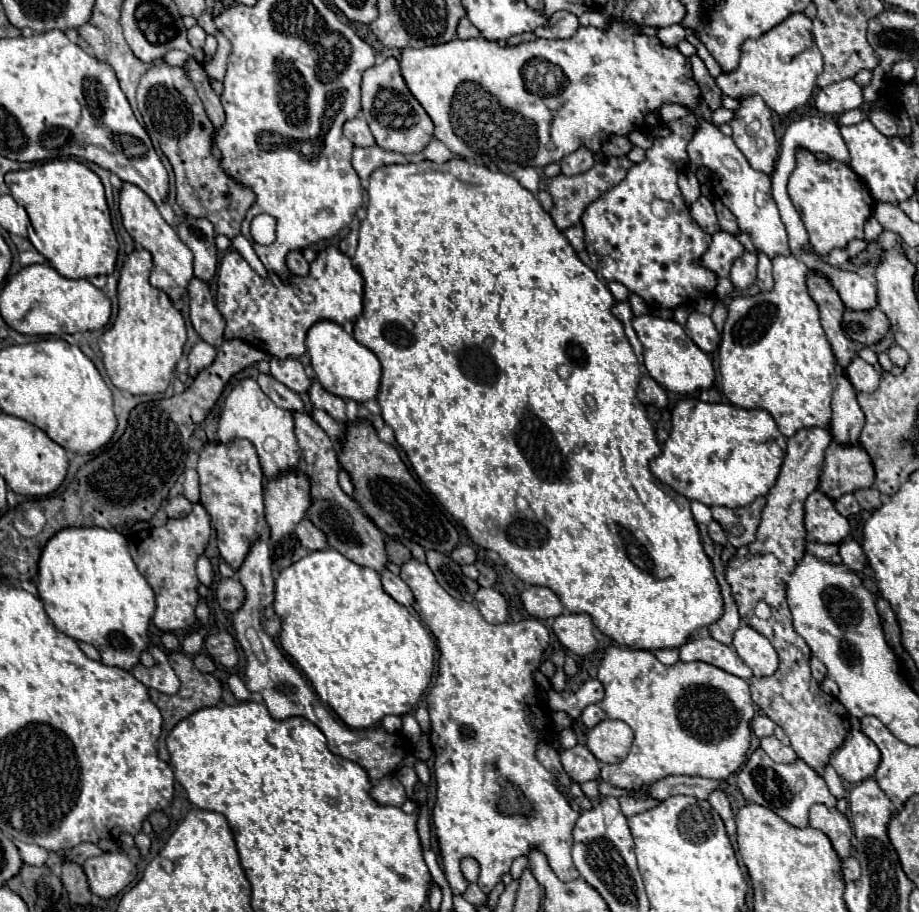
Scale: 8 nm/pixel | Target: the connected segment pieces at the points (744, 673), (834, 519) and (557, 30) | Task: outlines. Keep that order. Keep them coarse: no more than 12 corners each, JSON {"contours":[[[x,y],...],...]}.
{"contours":[[[692,636],[682,662],[708,662],[744,680],[752,670],[734,648],[712,636]],[[812,492],[804,508],[808,542],[838,544],[848,520],[830,498]],[[566,10],[534,30],[538,38],[570,38],[578,18]]]}

